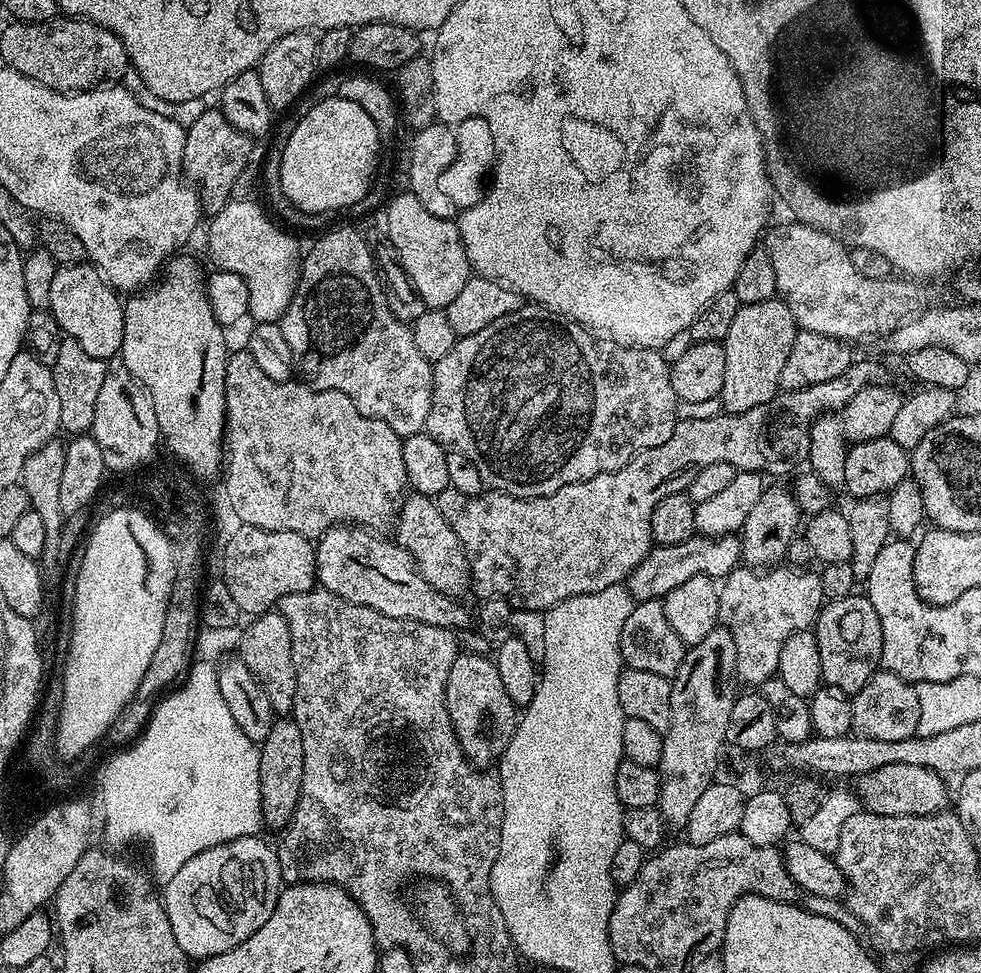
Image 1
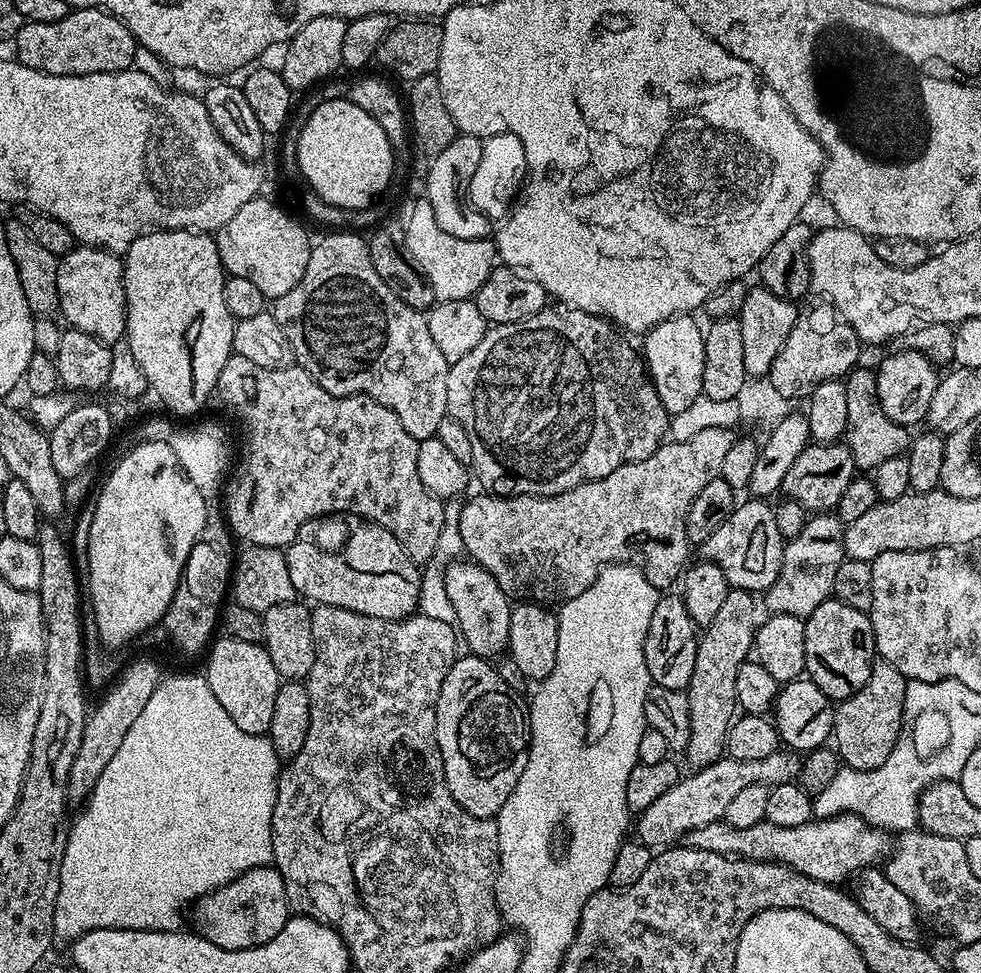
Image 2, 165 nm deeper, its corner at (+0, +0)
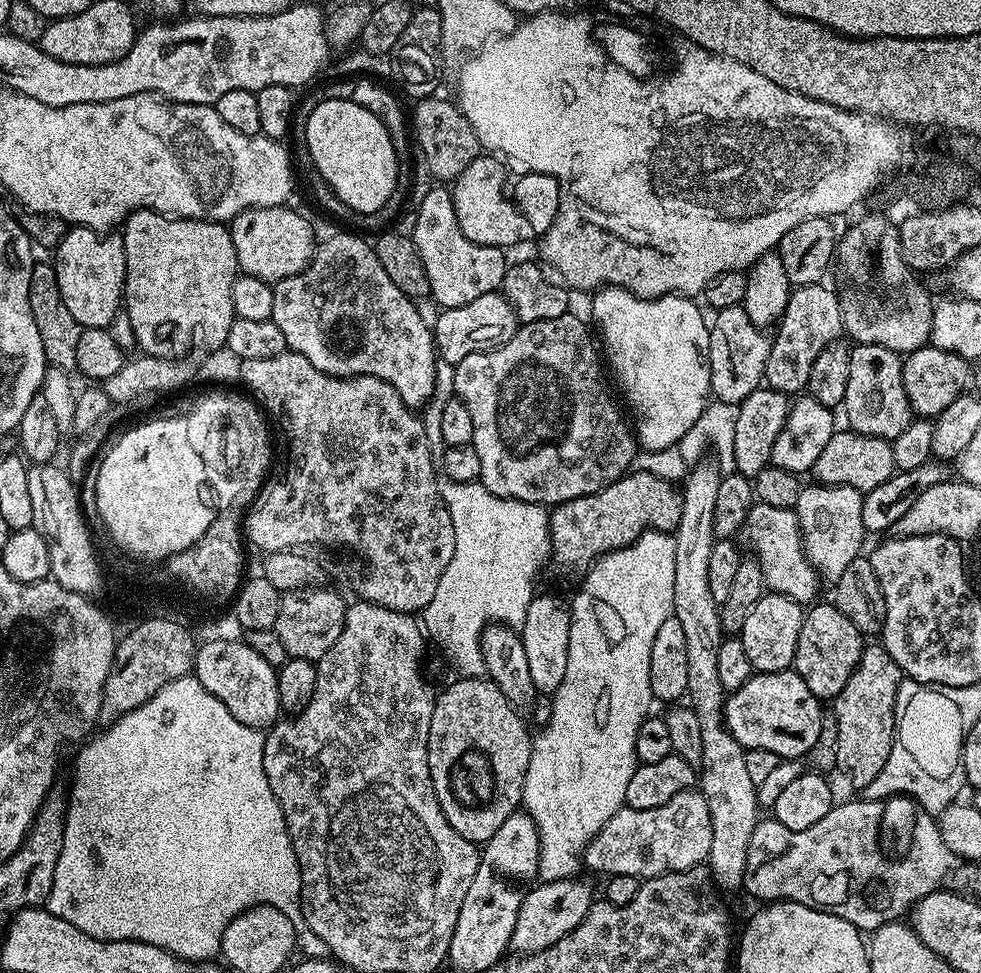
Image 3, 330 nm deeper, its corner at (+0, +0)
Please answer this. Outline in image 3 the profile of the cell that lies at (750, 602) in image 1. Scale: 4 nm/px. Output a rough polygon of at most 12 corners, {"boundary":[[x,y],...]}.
{"boundary":[[812,482],[795,514],[804,553],[835,582],[861,555],[864,493]]}

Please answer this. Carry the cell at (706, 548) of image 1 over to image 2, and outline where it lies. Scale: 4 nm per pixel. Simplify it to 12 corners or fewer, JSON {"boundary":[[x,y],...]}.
{"boundary":[[737,503],[703,559],[729,588],[763,594],[782,570],[773,505]]}

